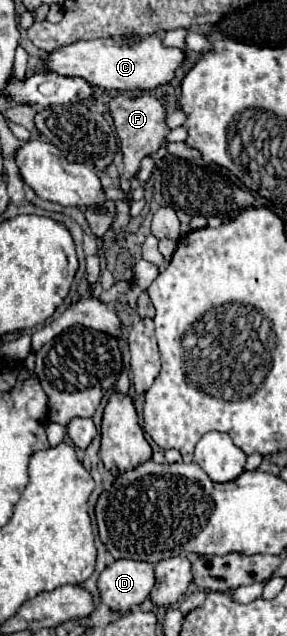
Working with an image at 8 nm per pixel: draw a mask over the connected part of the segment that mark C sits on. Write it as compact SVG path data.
M157 35L143 37L139 43L121 39L95 39L77 41L71 45L57 47L45 59L45 69L63 77L81 77L93 87L107 91L133 91L133 89L155 89L173 79L175 69L183 63L183 51L175 47L163 47Z

